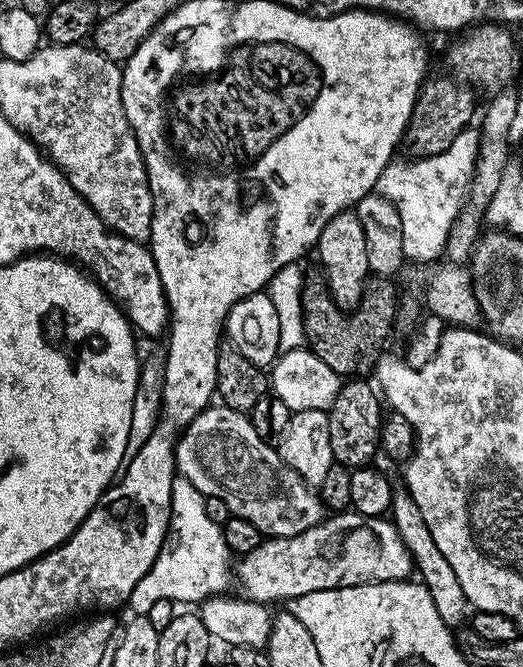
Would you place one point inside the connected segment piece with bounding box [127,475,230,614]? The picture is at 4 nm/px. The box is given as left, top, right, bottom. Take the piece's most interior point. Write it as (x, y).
(192, 565)

